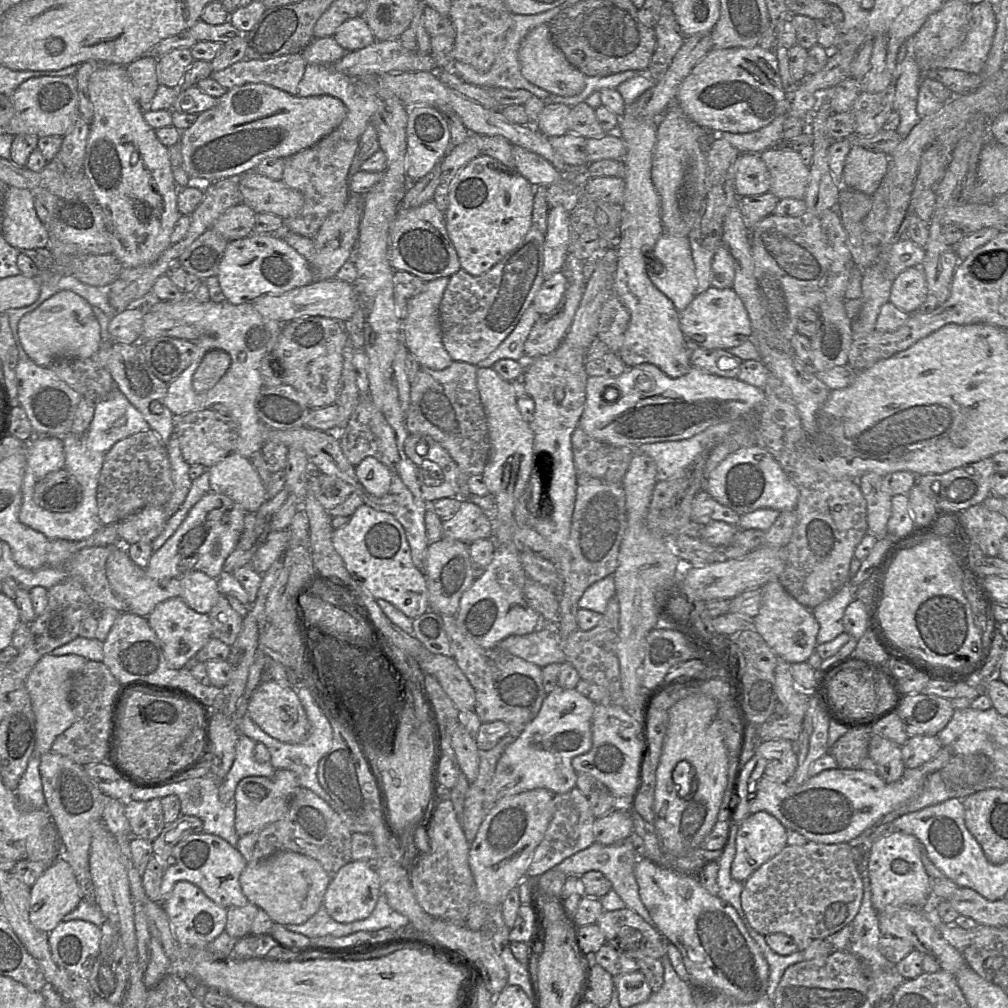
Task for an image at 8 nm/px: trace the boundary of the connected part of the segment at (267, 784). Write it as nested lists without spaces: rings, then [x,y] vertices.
[[[286,769],[275,770],[270,777],[250,776],[242,779],[234,793],[234,828],[237,835],[241,837],[252,833],[284,817],[298,787],[297,775]]]

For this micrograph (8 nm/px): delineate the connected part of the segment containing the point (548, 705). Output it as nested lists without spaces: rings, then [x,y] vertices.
[[[556,686],[546,696],[537,716],[507,745],[498,760],[494,774],[497,800],[536,788],[545,788],[554,794],[563,794],[575,788],[578,774],[572,766],[572,760],[589,752],[592,747],[595,705],[575,688]]]

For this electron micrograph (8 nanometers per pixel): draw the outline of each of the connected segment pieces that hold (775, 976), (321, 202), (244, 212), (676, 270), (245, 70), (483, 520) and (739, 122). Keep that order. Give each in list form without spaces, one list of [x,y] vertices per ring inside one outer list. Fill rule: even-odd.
[[[753,931],[749,933],[753,940],[759,946],[763,956],[765,957],[769,965],[769,977],[766,994],[771,1001],[774,1000],[774,994],[783,976],[785,970],[798,963],[805,960],[802,951],[796,951],[790,955],[783,956],[775,953],[766,943],[765,936]]]
[[[335,130],[320,142],[285,158],[281,180],[304,196],[300,213],[284,219],[283,224],[290,232],[314,238],[330,214],[344,209],[350,196],[348,173],[358,148],[359,141],[343,140],[339,131]]]
[[[244,203],[229,208],[212,225],[213,229],[228,242],[252,234],[256,212]]]
[[[665,232],[656,242],[652,255],[664,270],[658,274],[652,271],[649,263],[650,279],[673,302],[678,312],[684,310],[694,299],[697,287],[688,238]]]
[[[301,53],[267,60],[244,58],[223,70],[213,71],[210,77],[227,89],[249,83],[264,83],[297,95],[306,67]]]
[[[465,499],[459,510],[442,522],[442,538],[458,540],[466,544],[491,537],[491,520],[486,511]]]
[[[754,48],[711,49],[681,83],[674,102],[687,117],[708,131],[748,133],[766,127],[780,116],[787,116],[789,103],[779,74],[779,61],[774,52]]]

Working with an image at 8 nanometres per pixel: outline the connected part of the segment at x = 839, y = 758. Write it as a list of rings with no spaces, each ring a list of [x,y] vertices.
[[[848,729],[830,749],[840,769],[859,769],[861,761],[868,756],[870,730]]]

